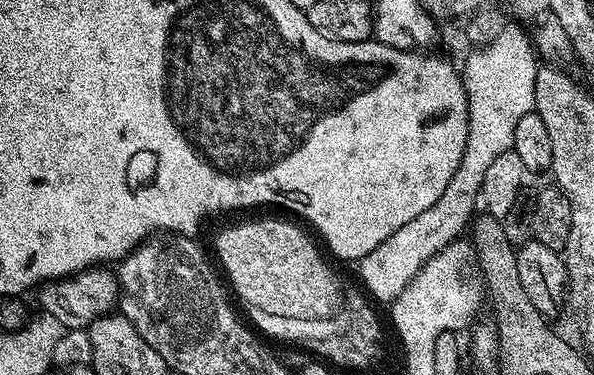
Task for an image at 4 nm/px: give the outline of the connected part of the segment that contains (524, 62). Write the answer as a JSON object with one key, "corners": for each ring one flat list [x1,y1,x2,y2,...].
{"corners":[[507,25,502,32,494,39,487,39,481,45,473,48,474,52,466,59,466,68,461,68,460,74,462,82,466,85,466,96,468,97,468,141,464,145,464,157,462,164,456,169,452,181,448,183,448,189,440,193,440,201,432,205,420,217,412,217,408,225,396,229,388,241,380,241,372,253,368,253,357,264,358,271,362,274,362,283,379,299,383,305,389,305,404,293,404,289,416,277,416,273,425,263,429,261,440,249,444,249,449,243,463,234,462,230,467,230,468,224,475,218,476,208,480,203,482,186,484,185,484,173,492,166,492,161,500,157,500,153,511,150,514,145,514,134,516,124,520,122,520,117,531,114,534,111,534,98,536,97,536,73,540,66,539,56,536,54,535,45,531,36,525,35,523,28,518,25]]}

